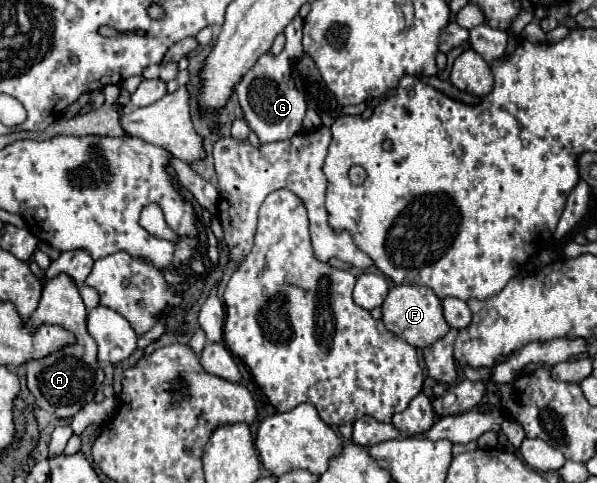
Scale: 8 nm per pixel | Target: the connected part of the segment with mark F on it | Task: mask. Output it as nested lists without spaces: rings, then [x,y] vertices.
[[[394,285],[382,303],[382,321],[386,329],[394,331],[400,339],[414,347],[428,347],[448,333],[448,323],[442,315],[442,303],[430,287],[422,285]]]

